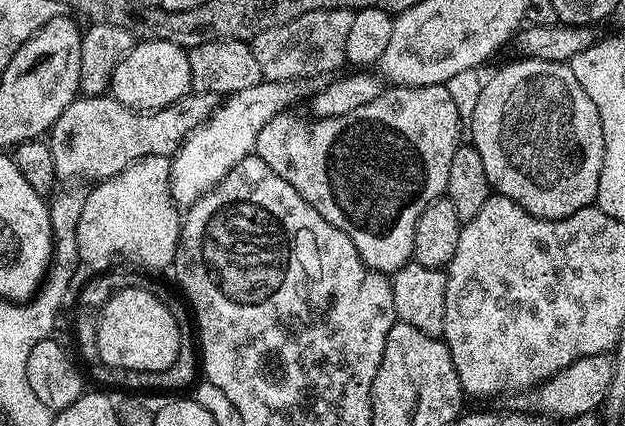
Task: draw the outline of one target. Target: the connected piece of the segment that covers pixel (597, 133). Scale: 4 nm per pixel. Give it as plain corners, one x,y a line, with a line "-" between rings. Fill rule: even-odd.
521,58
497,70
473,102
473,115
467,118
471,145
483,159
490,187
504,198
515,200
537,218
566,218
579,208
592,206
597,200
599,172
603,168
605,141
603,124
591,96
583,92
579,80
564,62

